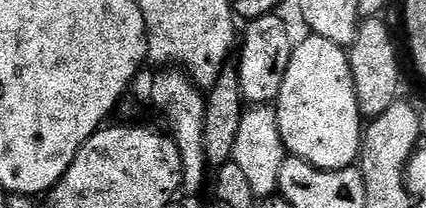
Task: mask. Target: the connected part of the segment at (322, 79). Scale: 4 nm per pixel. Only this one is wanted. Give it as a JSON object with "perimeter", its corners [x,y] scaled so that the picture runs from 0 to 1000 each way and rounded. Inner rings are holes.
{"perimeter":[[[716,168],[688,221],[683,303],[664,380],[664,418],[646,490],[655,649],[681,755],[700,755],[744,813],[817,813],[845,760],[852,567],[836,486],[819,260],[808,231],[756,178]]]}

